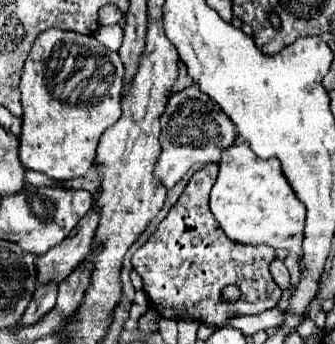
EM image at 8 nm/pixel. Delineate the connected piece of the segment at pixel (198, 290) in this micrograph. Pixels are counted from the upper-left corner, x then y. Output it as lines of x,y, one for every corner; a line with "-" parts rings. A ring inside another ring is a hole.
211,162
191,176
167,218
131,258
133,270
141,276
151,306
163,318
223,326
227,318
275,308
281,298
281,288
269,274
269,262
277,256
275,250
227,240
213,218
209,210
209,192
215,184
217,170
219,166
-
227,284
237,284
241,288
241,298
237,302
227,304
221,300
221,288

